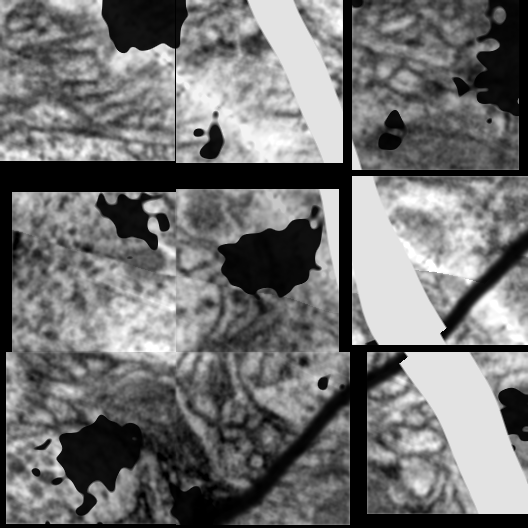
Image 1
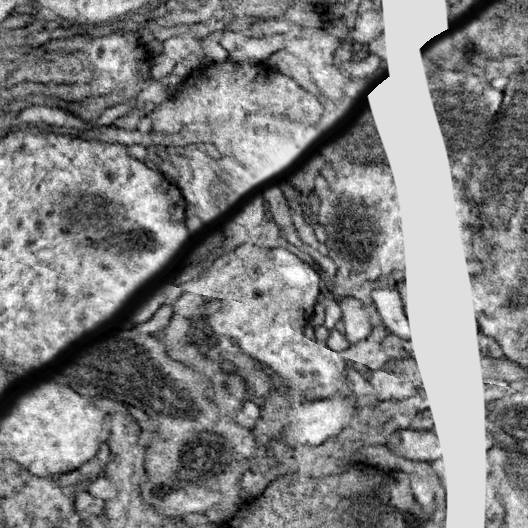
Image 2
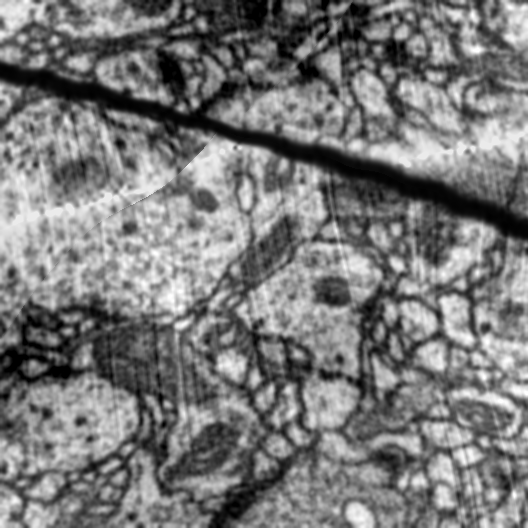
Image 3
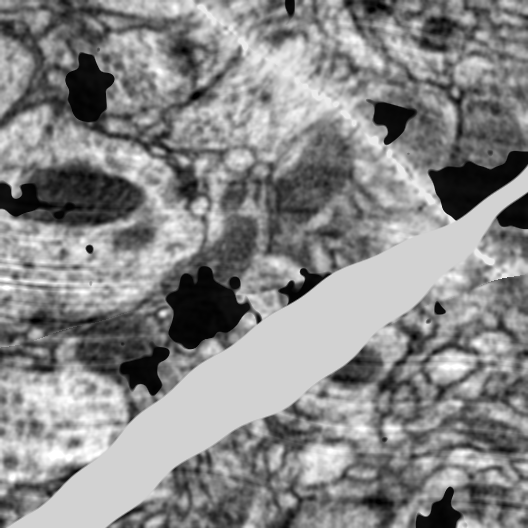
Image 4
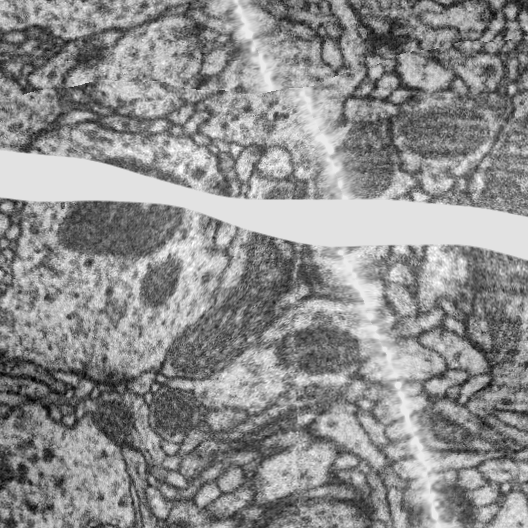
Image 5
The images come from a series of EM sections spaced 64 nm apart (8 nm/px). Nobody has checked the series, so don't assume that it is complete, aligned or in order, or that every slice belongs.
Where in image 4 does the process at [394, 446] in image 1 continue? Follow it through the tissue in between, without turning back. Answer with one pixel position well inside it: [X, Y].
[464, 457]

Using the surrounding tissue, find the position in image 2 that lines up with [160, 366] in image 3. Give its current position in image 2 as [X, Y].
[124, 375]

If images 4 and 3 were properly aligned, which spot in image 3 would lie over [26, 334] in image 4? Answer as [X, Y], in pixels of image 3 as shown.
[75, 327]

